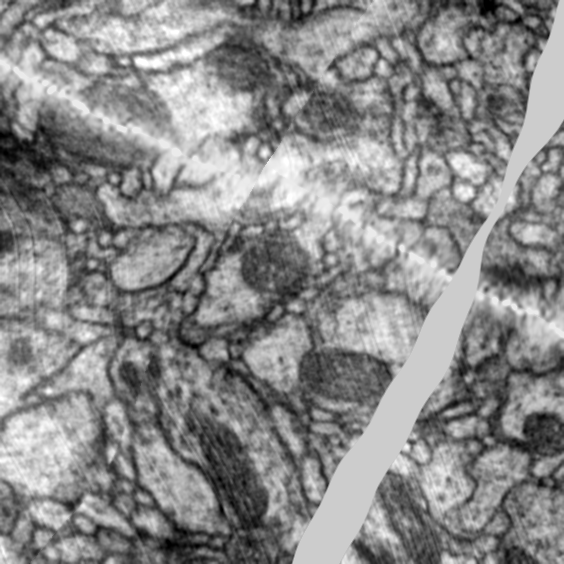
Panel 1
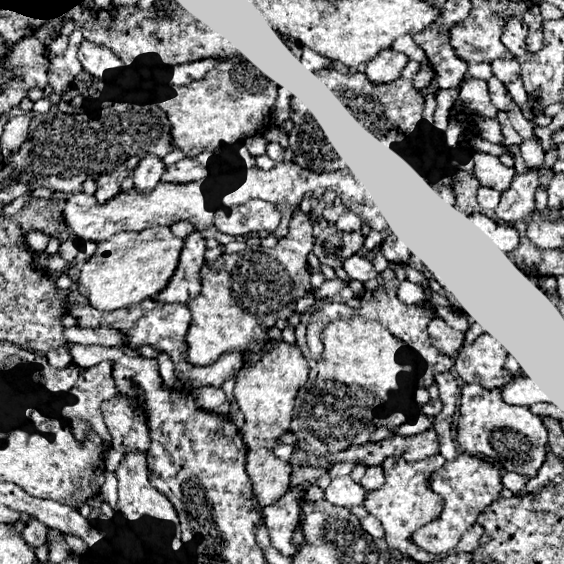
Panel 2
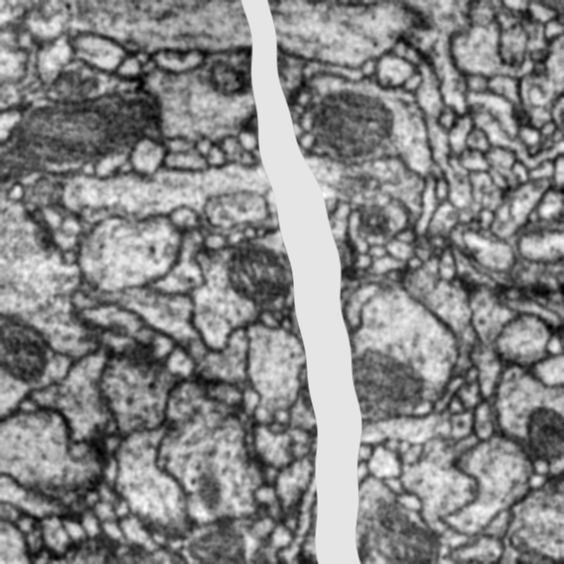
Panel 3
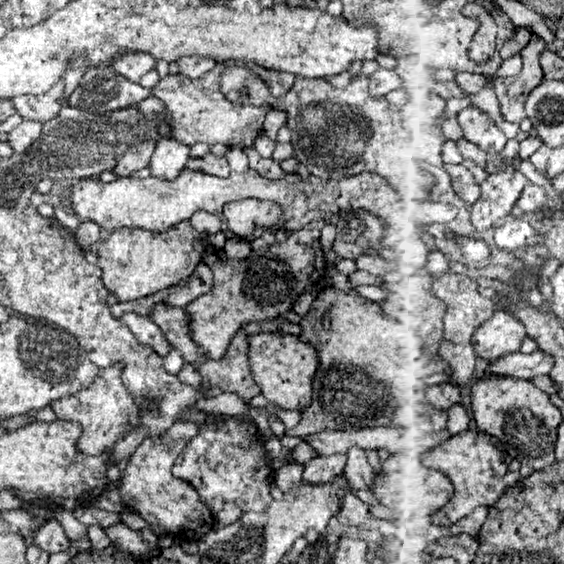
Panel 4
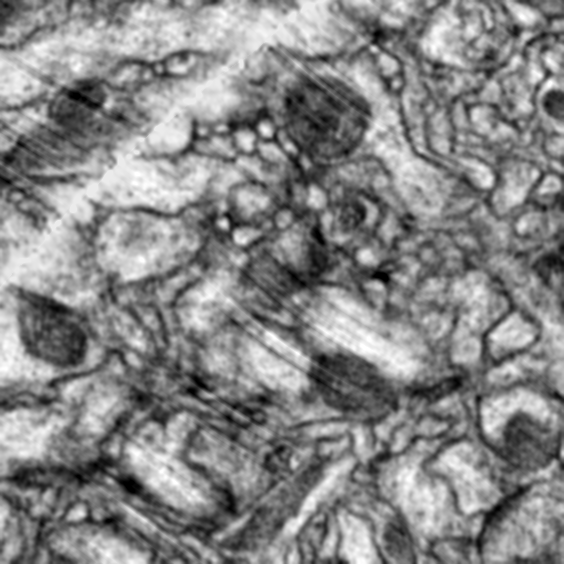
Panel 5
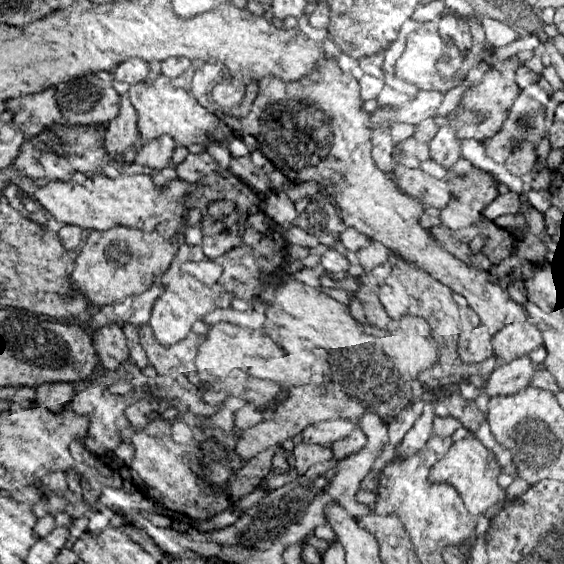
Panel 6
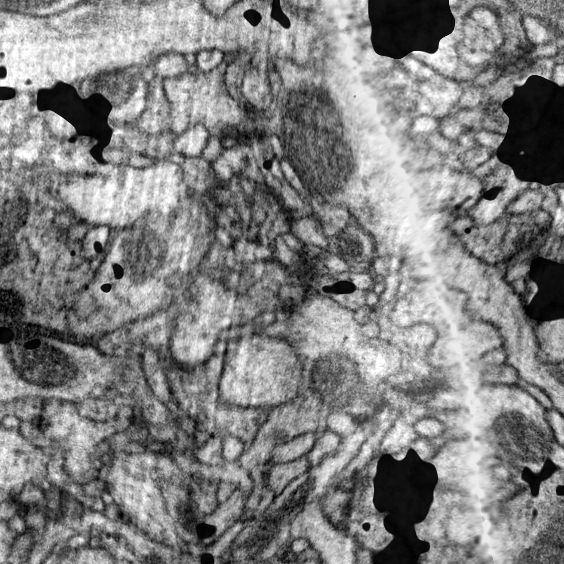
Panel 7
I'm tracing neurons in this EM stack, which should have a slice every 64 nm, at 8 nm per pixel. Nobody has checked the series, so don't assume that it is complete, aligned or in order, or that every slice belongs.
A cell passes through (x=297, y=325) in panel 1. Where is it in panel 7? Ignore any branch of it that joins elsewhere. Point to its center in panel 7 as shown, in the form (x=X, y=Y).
(x=257, y=372)

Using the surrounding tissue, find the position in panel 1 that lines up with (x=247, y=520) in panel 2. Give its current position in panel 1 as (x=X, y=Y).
(x=280, y=473)

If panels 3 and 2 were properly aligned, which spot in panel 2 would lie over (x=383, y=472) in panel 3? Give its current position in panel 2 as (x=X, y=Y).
(x=337, y=499)

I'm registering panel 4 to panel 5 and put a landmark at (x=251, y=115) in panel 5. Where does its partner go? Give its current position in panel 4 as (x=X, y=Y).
(x=248, y=135)

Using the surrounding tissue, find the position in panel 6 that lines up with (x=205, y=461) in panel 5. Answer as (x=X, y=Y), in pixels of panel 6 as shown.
(x=207, y=460)

